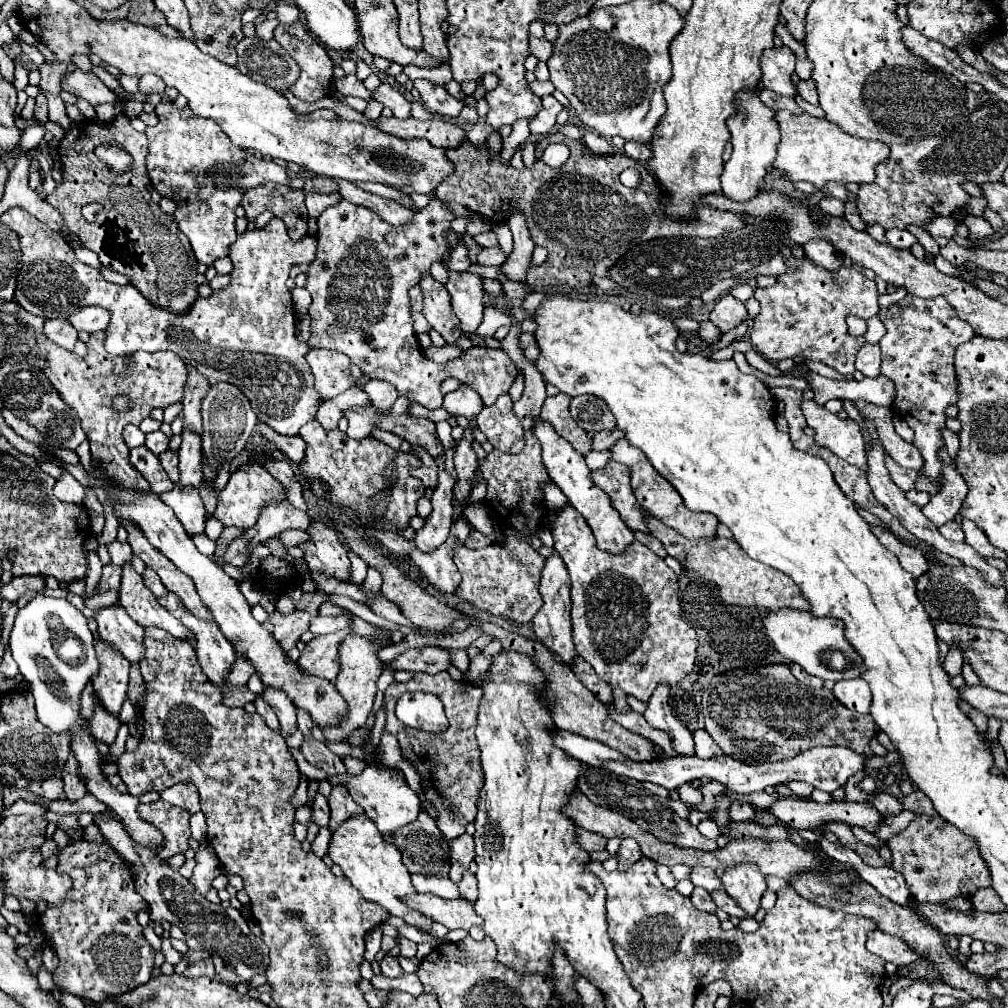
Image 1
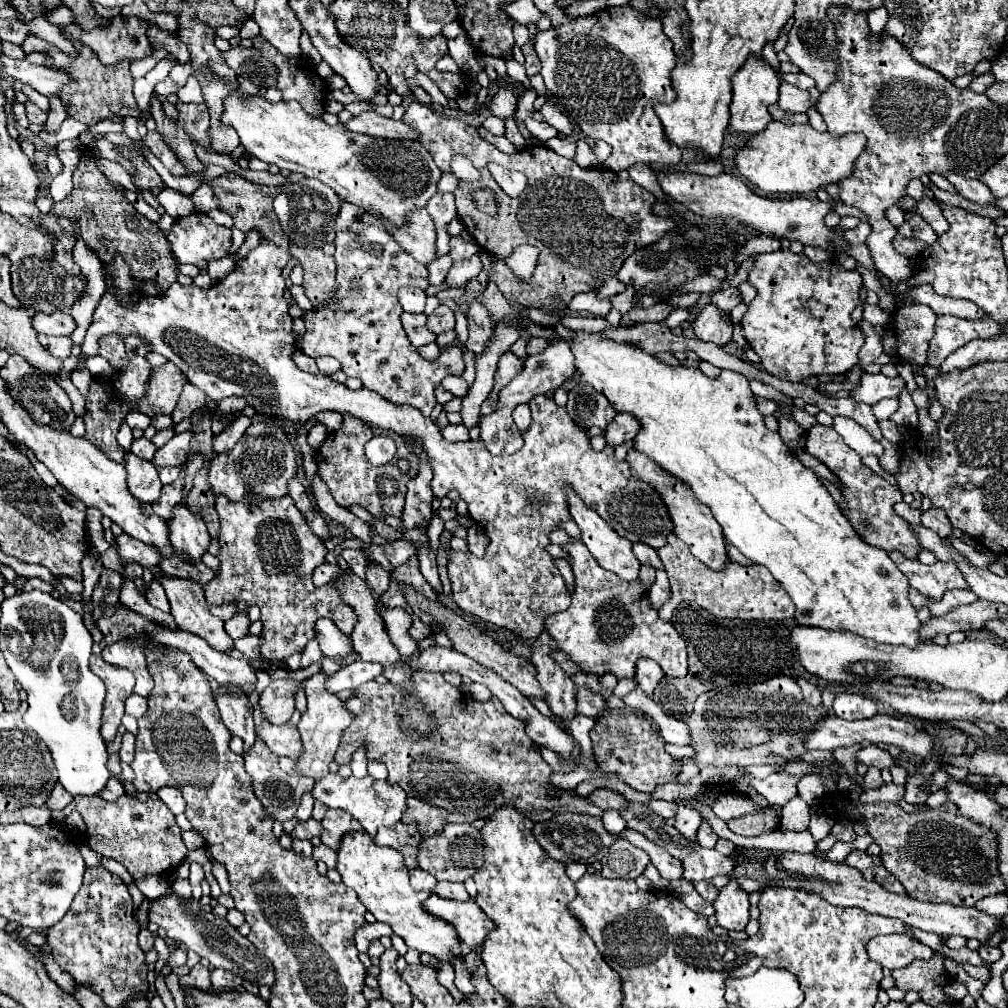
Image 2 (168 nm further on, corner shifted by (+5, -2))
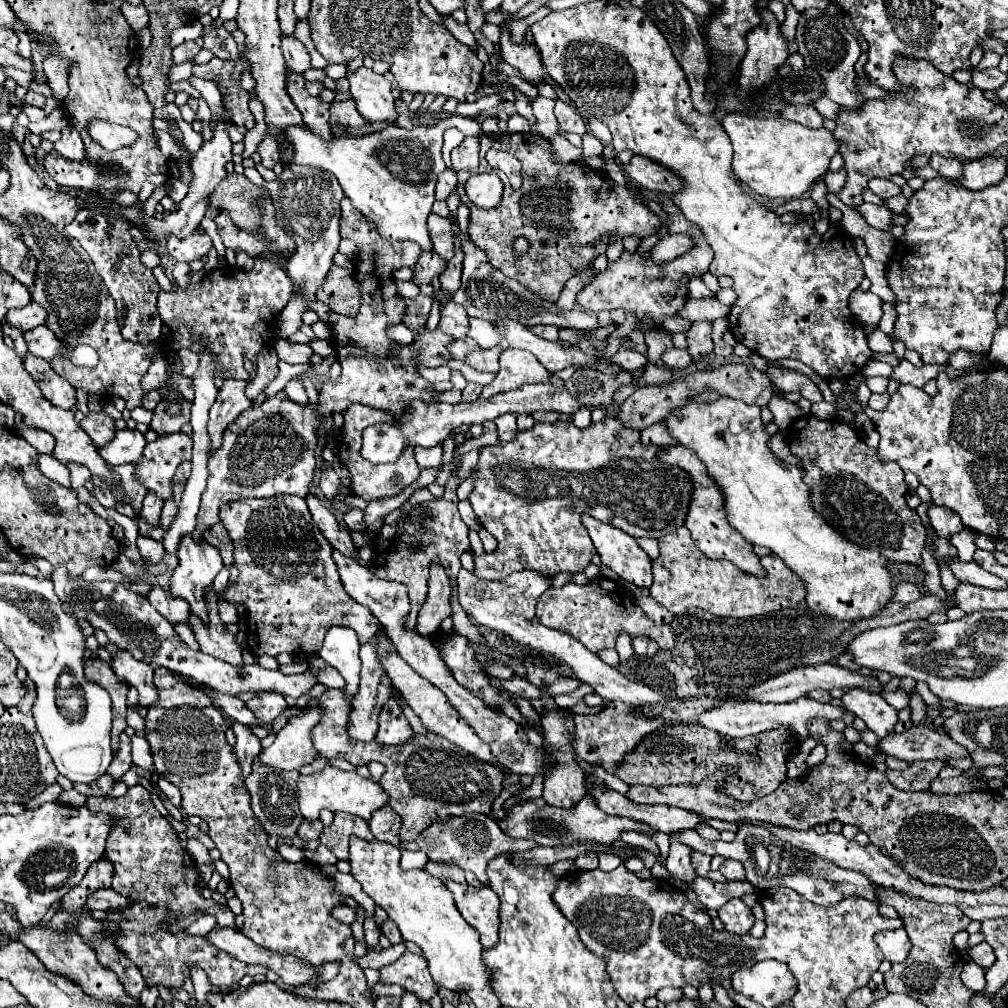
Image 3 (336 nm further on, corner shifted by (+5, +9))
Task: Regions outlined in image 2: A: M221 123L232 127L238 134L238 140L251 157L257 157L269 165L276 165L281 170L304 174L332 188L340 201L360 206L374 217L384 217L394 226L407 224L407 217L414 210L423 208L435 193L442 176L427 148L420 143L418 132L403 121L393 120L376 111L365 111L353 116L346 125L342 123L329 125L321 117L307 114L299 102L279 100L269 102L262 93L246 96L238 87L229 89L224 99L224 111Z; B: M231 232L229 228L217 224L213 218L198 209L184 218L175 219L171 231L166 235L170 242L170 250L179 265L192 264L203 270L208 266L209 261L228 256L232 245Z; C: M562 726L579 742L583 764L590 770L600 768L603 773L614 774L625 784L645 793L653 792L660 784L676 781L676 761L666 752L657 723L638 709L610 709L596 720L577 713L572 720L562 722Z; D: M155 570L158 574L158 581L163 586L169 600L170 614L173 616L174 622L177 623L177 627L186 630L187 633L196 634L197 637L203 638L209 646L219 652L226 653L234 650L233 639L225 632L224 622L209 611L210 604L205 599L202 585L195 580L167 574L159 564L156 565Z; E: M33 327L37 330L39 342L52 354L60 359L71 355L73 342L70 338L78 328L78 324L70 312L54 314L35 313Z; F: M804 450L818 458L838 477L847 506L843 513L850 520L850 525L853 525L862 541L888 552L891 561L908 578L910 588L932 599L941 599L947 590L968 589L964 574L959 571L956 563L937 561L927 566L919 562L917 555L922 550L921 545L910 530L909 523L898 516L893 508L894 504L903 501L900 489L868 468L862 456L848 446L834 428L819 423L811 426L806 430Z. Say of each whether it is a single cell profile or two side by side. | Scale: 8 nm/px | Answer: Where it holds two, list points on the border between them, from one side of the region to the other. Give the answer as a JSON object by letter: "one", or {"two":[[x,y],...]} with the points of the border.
{"A":{"two":[[346,125],[353,132],[391,139],[417,139],[419,141]]},"B":"one","C":{"two":[[596,720],[592,725],[589,736],[592,754],[598,767]]},"D":"one","E":{"two":[[38,333],[66,335],[69,337]]},"F":{"two":[[888,553],[892,550],[899,550],[909,558],[916,559]]}}

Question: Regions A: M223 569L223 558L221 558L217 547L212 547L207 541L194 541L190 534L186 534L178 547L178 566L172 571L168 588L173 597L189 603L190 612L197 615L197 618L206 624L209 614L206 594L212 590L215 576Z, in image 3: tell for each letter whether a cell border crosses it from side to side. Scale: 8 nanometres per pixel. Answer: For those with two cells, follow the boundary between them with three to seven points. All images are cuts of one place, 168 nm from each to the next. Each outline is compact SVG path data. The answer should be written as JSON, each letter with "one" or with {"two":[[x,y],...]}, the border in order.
{"A":"one"}

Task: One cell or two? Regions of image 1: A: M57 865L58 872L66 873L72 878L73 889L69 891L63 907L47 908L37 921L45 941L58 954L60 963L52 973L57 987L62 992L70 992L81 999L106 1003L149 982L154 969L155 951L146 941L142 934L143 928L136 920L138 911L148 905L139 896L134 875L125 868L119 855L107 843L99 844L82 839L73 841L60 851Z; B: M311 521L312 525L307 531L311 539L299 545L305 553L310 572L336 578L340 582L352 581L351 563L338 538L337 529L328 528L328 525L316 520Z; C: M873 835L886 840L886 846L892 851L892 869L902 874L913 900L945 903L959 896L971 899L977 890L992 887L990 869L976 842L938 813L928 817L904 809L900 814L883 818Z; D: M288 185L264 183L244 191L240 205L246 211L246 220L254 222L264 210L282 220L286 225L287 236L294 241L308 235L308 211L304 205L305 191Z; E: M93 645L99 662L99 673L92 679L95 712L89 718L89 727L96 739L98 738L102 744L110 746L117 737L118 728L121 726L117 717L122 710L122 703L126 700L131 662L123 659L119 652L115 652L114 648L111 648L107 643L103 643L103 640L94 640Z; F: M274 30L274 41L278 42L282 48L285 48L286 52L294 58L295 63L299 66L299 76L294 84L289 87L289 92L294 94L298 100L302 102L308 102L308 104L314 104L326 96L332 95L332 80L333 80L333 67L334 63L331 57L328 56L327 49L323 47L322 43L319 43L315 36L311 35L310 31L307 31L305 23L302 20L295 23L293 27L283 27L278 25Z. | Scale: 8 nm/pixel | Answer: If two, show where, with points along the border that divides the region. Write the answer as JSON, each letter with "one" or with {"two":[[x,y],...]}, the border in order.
{"A":"one","B":"one","C":{"two":[[916,814],[904,829],[901,829],[886,841]]},"D":"one","E":{"two":[[95,699],[104,710],[117,716]]},"F":"one"}

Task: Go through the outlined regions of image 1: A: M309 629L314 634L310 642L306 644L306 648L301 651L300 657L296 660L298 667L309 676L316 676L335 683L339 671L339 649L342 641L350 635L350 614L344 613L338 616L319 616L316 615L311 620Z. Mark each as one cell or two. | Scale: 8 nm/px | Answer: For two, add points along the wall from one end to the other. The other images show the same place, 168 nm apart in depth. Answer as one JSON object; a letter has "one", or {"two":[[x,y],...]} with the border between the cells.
{"A":{"two":[[349,626],[343,630],[314,636]]}}

